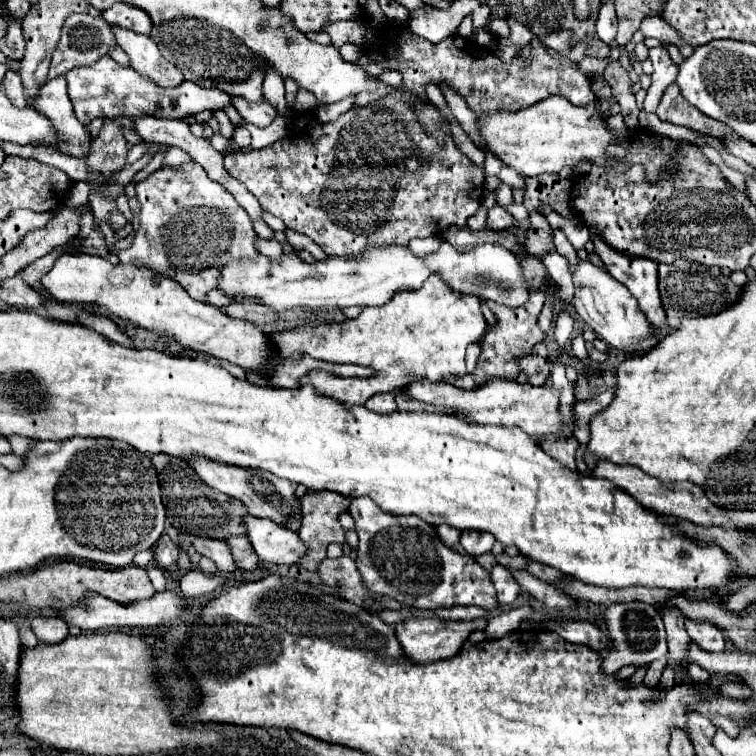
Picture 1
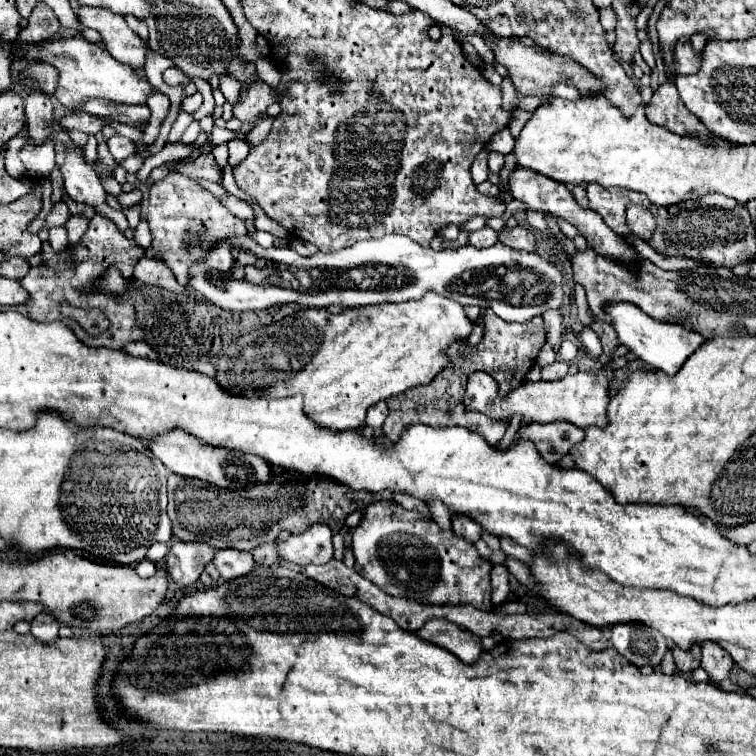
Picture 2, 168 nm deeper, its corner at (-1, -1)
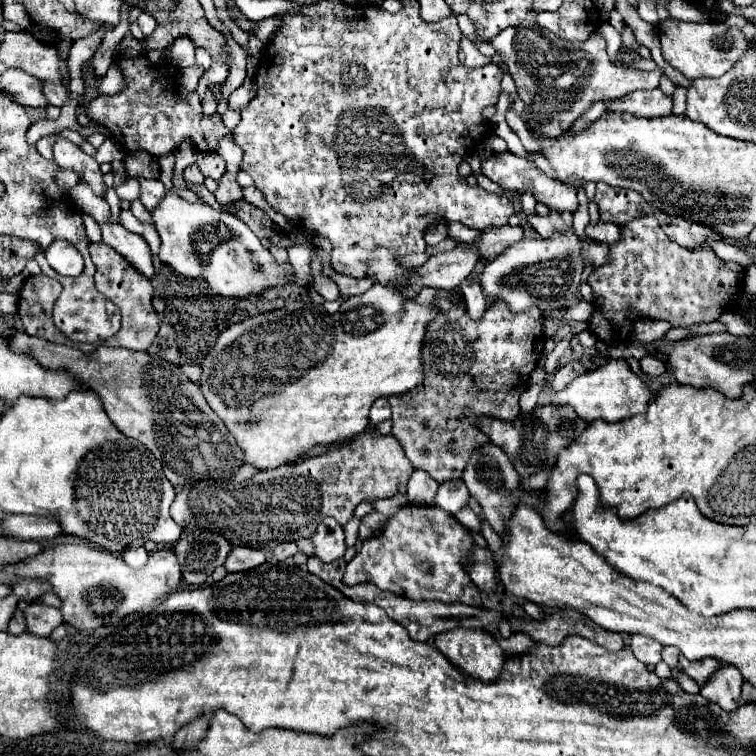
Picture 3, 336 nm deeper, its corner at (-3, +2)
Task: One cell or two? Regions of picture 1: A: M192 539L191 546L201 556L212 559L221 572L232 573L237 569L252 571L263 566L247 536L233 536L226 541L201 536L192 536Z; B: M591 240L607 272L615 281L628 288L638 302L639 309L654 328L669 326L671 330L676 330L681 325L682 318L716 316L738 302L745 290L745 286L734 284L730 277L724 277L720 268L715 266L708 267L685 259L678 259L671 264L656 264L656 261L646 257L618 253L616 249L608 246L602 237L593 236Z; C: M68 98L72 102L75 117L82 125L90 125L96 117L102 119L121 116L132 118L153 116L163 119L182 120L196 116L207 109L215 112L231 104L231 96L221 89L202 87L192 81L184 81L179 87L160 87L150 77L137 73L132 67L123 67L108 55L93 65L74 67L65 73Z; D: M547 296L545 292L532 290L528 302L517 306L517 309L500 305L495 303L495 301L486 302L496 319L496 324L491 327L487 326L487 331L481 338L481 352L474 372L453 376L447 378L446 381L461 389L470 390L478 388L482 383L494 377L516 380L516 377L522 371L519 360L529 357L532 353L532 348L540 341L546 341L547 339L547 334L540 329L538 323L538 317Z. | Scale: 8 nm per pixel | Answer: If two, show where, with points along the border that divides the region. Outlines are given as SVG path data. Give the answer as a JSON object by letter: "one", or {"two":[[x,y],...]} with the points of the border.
{"A":{"two":[[226,541],[233,560],[239,568]]},"B":{"two":[[658,264],[658,292],[668,325]]},"C":"one","D":"one"}

